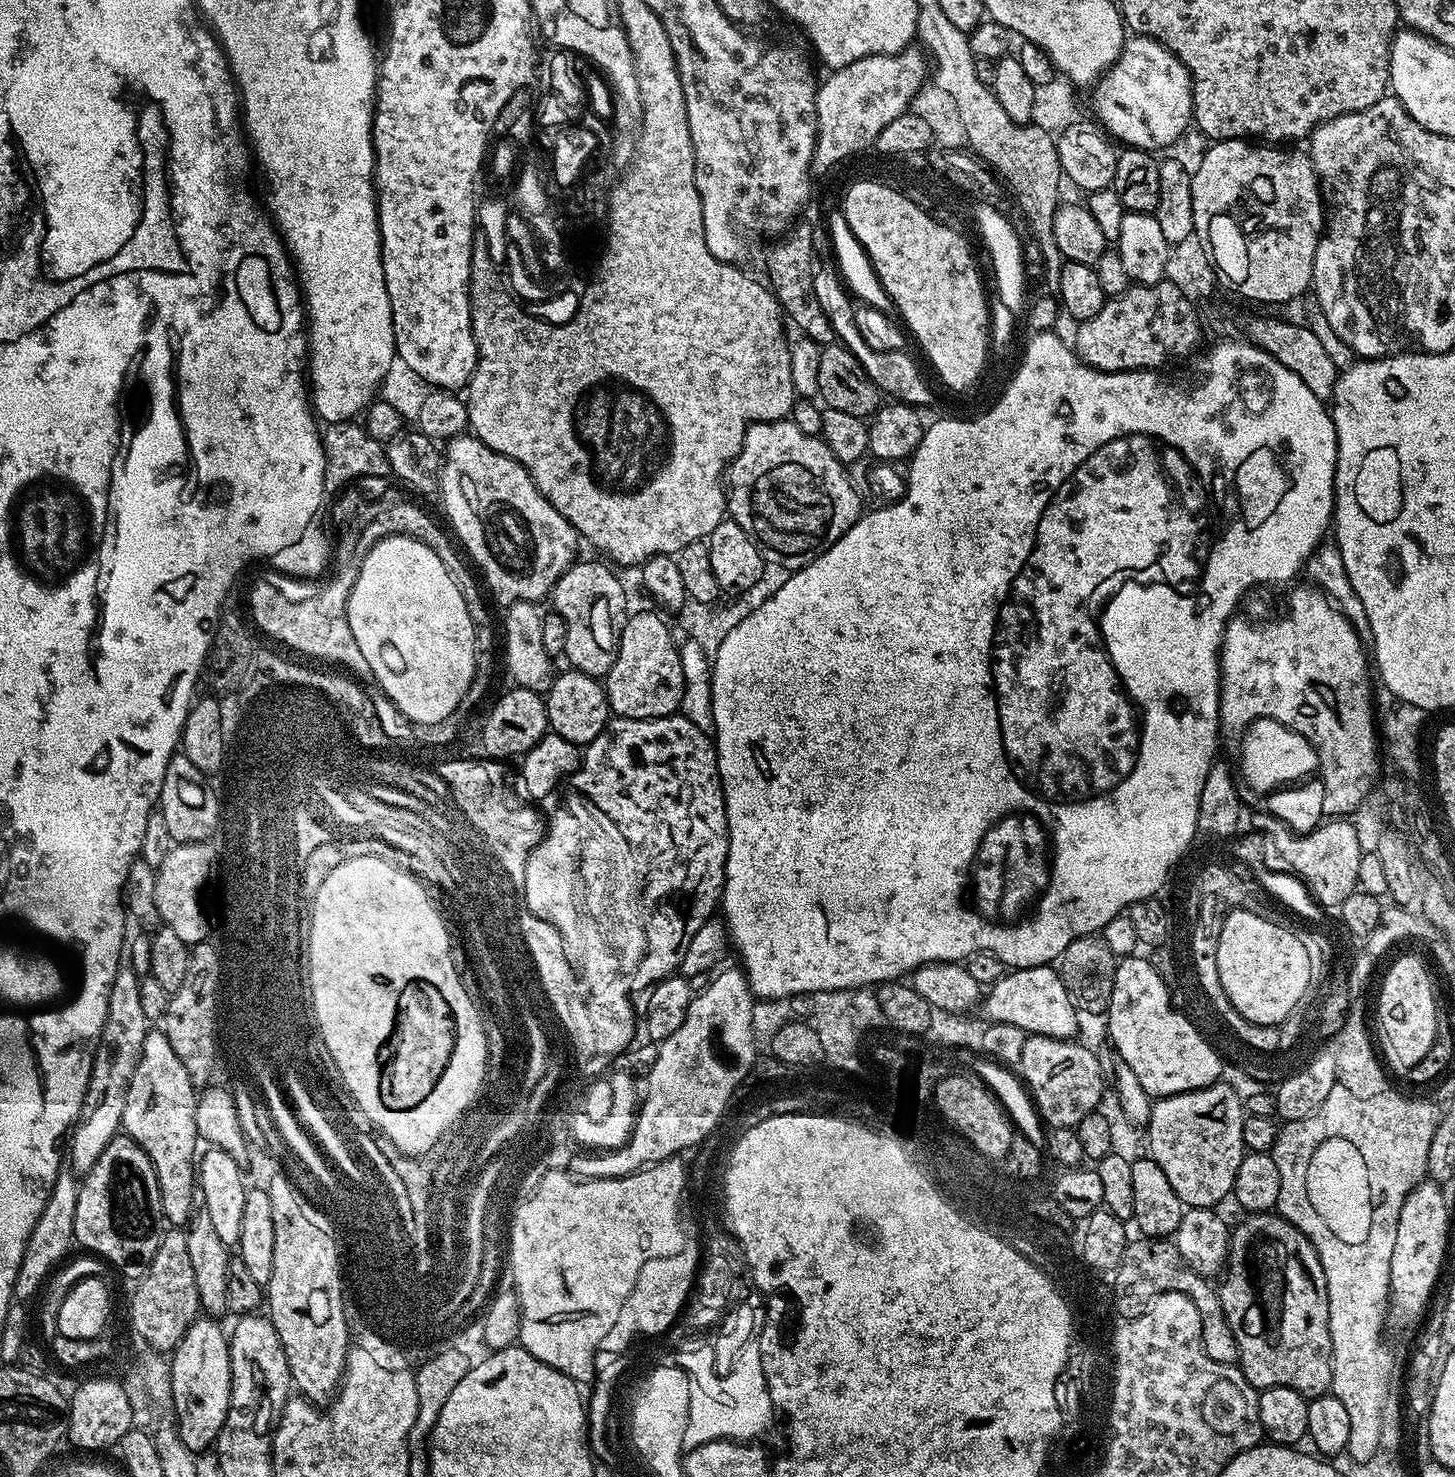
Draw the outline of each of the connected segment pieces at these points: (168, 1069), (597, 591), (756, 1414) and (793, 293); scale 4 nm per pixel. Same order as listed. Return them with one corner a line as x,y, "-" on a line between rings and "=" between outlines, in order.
150,1030
144,1039
142,1058
126,1090
122,1128
150,1158
158,1174
162,1214
172,1226
187,1225
194,1215
192,1195
195,1197
198,1192
198,1137
194,1122
197,1095
197,1085
186,1074
186,1066
178,1062
178,1054
174,1054
174,1046
170,1046
164,1031
=
573,563
571,568
564,571
562,578
558,578
550,593
551,607
566,622
564,656
572,663
569,665
575,671
585,672
587,676
604,678
618,658
620,635
624,629
626,613
629,611
628,596
607,563
580,563
=
741,1354
734,1358
727,1377
720,1377
715,1369
706,1364
688,1375
690,1382
690,1406
688,1425
682,1434
685,1453
693,1452
698,1446
715,1440
756,1442
759,1436
772,1424
772,1399
768,1384
764,1380
762,1362
755,1356
=
803,222
797,223
787,234
781,235
776,244
768,252
767,287
772,289
773,296
780,302
781,309
787,319
801,328
803,335
819,346
837,343
836,331
828,317
828,311
818,302
818,294
814,294
814,274
816,264
812,247
813,229
807,228

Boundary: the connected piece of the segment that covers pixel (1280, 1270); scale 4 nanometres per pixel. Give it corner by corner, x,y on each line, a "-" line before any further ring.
1275,1211
1254,1212
1243,1217
1240,1225
1233,1227
1230,1232
1230,1247
1228,1250
1228,1263
1223,1273
1224,1281
1218,1284
1220,1305
1226,1314
1226,1322
1230,1322
1230,1330
1234,1334
1234,1342
1238,1342
1240,1358
1238,1367
1249,1385
1257,1390
1266,1388
1289,1388
1306,1398
1325,1395
1332,1387
1332,1339
1330,1338
1330,1310
1328,1309
1328,1283
1326,1274
1322,1270
1322,1262
1314,1250
1314,1246
1295,1226

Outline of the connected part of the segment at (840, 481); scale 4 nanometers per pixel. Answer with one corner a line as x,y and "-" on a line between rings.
785,418
783,420
749,424
742,450
737,454
726,472
726,512
731,519
738,522
738,526
742,526
742,530
746,530
746,534
750,534
750,538
758,546
758,550
763,554
769,565
777,564
780,568
795,570
804,568
810,562
814,562
814,558
818,558
826,550
830,550
830,546
834,546
834,542
838,542
838,538
842,538
842,534
846,534
846,530
853,528
862,515
862,505
860,495
856,493
852,485
849,469
841,464
838,458
834,458
830,446
826,446
819,435
813,434
811,436
810,433
803,432
798,425
791,424
790,421
791,419

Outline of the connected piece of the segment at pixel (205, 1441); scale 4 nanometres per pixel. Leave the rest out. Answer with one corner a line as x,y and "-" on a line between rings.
198,1318
186,1330
182,1342
170,1356
172,1373
171,1411
184,1447
197,1454
211,1449
226,1422
232,1389
230,1340
212,1318

